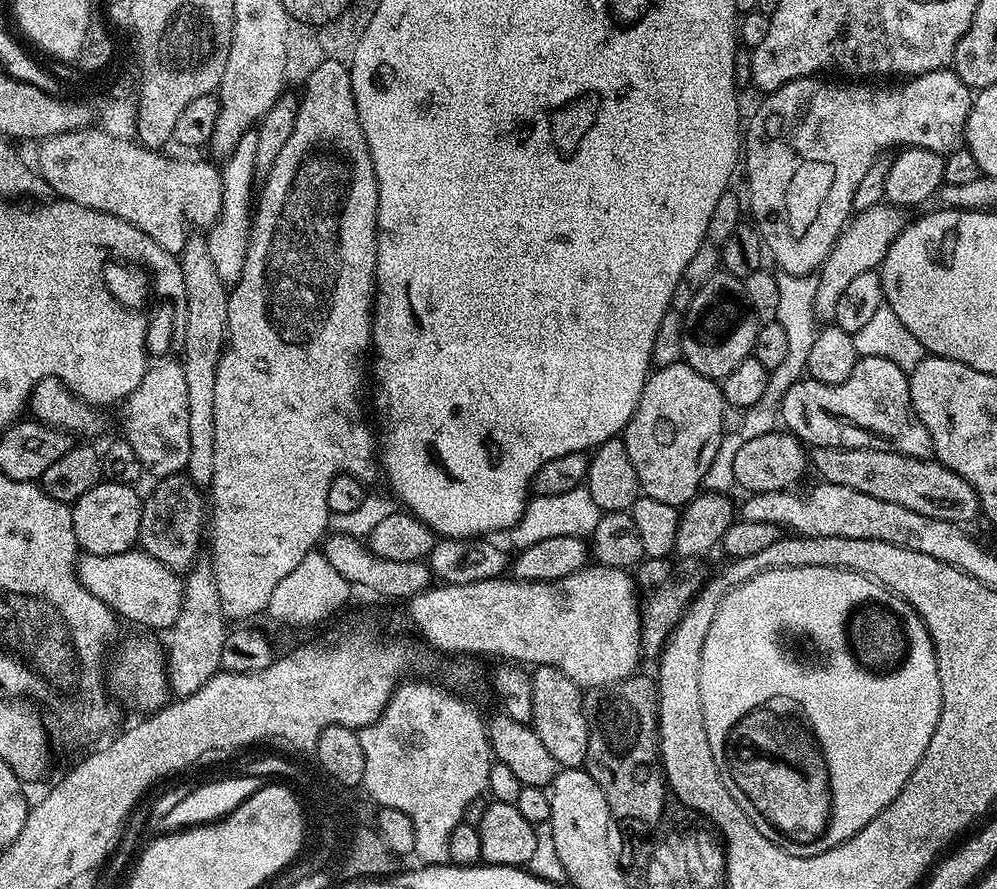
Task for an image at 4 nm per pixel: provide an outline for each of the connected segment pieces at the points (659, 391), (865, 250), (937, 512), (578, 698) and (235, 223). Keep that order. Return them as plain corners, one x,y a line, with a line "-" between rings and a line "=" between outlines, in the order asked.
683,362
656,368
644,383
642,398
638,398
638,406
622,433
626,454
630,454
634,474
638,474
641,493
677,509
689,504
704,488
706,474
724,441
724,412
724,393
717,381
698,374
698,370
=
881,202
849,219
844,231
836,239
835,246
818,269
817,293
814,295
813,304
817,321
835,321
838,298
842,298
842,290
846,290
847,284
858,274
877,271
884,263
890,246
906,227
903,214
905,213
899,207
888,202
=
812,448
810,464
825,484
848,486
870,494
870,498
882,498
882,502
894,502
922,514
926,518
942,518
955,524
967,525
967,520
981,515
980,499
976,491
958,474
932,458
903,456
900,452
887,452
877,448
=
536,666
531,669
530,679
533,692
533,714
530,723
542,740
542,746
550,752
550,758
560,768
578,768
584,763
586,742
588,741
588,723
584,717
582,689
562,670
=
252,130
246,131
233,151
223,161
221,212
215,223
206,232
210,259
214,264
215,270
217,270
218,278
227,286
234,286
240,281
240,275
246,266
248,233
250,231
250,205
254,200
252,180
255,181
257,179
256,167
254,166
255,149
256,132

